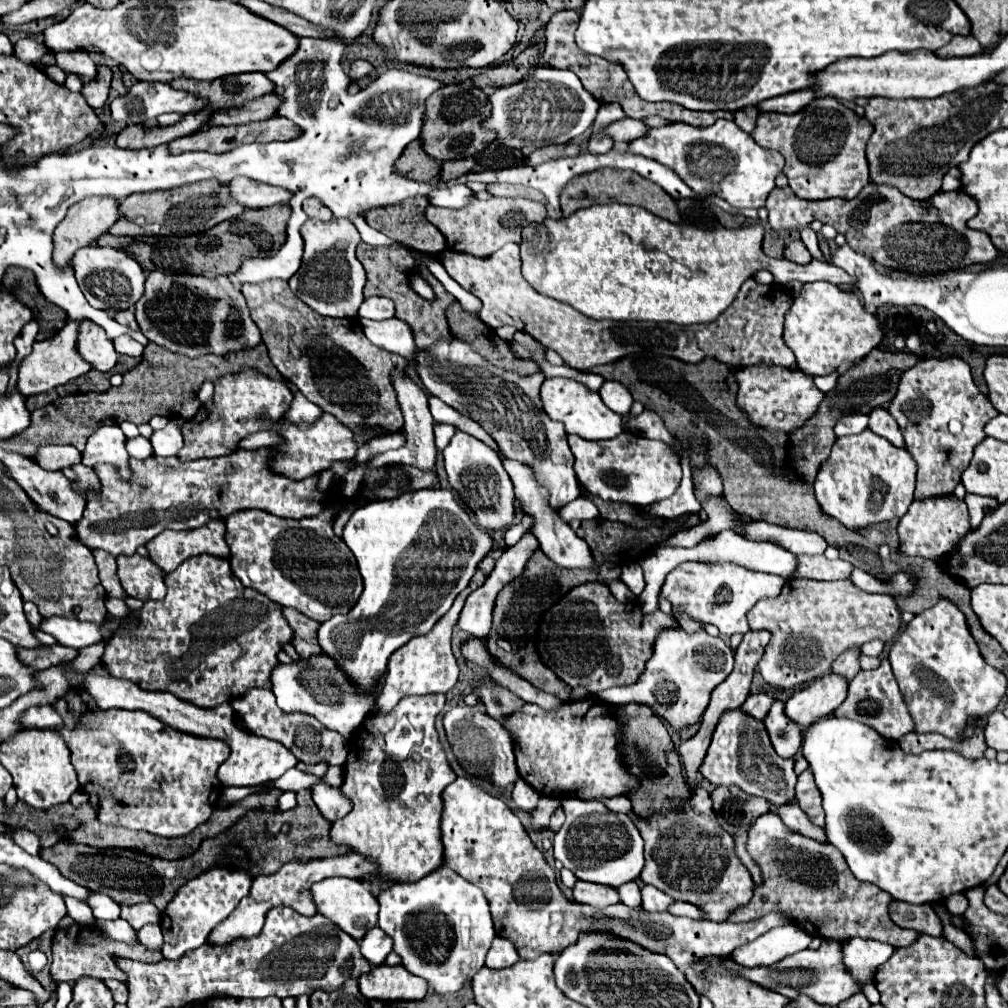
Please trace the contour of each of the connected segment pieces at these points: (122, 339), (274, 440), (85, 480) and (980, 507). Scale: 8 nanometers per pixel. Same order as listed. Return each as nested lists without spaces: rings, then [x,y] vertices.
[[[119,336],[113,340],[115,344],[115,350],[119,354],[125,354],[125,356],[131,356],[131,358],[141,358],[143,356],[143,344],[139,344],[137,340],[133,340],[131,336]]]
[[[259,430],[251,436],[245,436],[245,440],[241,440],[239,448],[241,450],[255,450],[255,448],[263,448],[263,446],[273,446],[273,444],[279,444],[281,438],[269,430]]]
[[[77,464],[73,470],[79,476],[79,484],[73,484],[75,492],[79,492],[79,494],[87,494],[89,490],[99,492],[99,480],[97,480],[97,476],[95,476],[95,472],[91,468],[87,468],[83,464]]]
[[[967,494],[965,496],[965,502],[969,506],[969,514],[971,514],[971,526],[977,528],[985,516],[985,506],[989,508],[997,508],[1000,505],[997,500],[991,500],[991,498],[981,498],[981,496],[975,496],[975,494]]]

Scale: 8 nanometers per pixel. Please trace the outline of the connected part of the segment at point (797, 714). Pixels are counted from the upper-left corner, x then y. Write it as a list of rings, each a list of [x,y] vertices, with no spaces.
[[[825,674],[815,678],[809,686],[795,692],[787,704],[785,712],[791,720],[801,724],[803,728],[815,720],[827,718],[835,712],[835,708],[845,700],[849,682],[839,674]]]

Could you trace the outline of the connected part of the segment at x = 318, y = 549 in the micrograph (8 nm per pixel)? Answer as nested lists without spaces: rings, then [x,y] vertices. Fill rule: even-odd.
[[[325,508],[315,516],[293,520],[259,510],[233,512],[225,518],[225,542],[231,550],[229,564],[243,586],[255,588],[269,600],[295,602],[281,604],[301,614],[325,622],[335,614],[347,614],[359,600],[361,574],[353,552],[333,532],[335,508]]]

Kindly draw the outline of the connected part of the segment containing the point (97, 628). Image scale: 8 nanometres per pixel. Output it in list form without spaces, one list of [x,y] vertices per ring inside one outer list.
[[[53,616],[51,620],[41,622],[41,630],[45,630],[47,634],[53,634],[59,640],[59,644],[79,650],[105,640],[103,624],[105,622],[85,622],[75,618]]]

